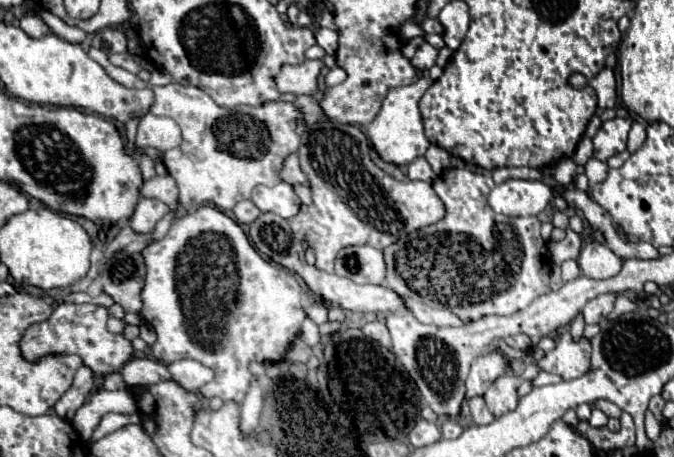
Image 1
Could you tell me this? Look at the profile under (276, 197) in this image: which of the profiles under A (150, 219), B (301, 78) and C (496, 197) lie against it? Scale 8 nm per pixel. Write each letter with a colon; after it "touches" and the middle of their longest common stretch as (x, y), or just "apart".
A: apart
B: apart
C: apart

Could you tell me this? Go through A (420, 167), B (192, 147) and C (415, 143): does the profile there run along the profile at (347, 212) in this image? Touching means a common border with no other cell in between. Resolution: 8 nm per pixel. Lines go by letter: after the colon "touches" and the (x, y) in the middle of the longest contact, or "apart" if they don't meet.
A: touches (420, 180)
B: touches (299, 142)
C: touches (367, 138)

